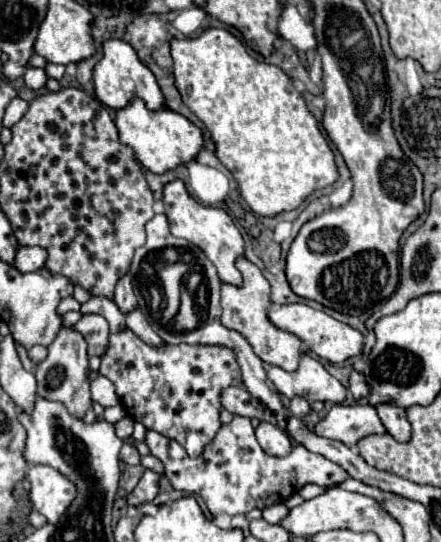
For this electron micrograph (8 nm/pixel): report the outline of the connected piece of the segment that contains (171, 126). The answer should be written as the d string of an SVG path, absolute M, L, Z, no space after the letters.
M131 98L129 104L115 114L115 126L119 132L119 142L133 148L137 160L153 174L163 174L195 160L203 146L203 134L193 122L169 108L149 110L141 98Z

